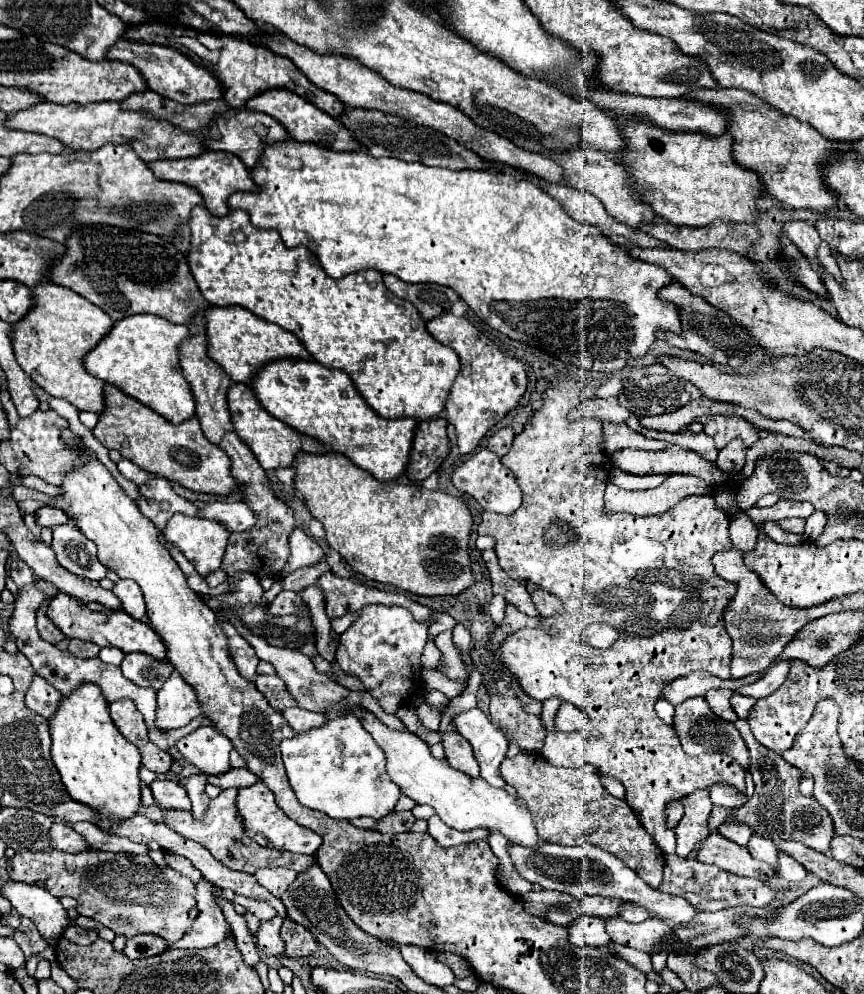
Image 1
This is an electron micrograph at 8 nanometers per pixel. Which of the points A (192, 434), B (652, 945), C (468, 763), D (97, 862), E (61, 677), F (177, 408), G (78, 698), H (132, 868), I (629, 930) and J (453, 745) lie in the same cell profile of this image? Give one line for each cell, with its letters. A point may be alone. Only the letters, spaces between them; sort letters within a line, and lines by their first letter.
A
B I
C J
D H
E
F
G

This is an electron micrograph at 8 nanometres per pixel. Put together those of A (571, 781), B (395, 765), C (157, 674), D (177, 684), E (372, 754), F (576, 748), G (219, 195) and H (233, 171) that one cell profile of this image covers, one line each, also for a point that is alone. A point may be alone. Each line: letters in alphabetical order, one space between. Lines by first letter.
A
B
C
D
E
F
G H

